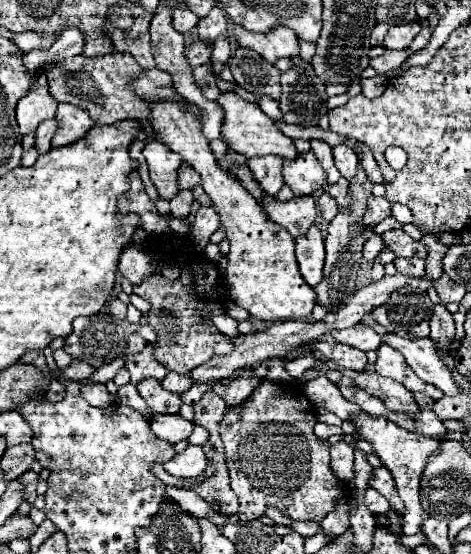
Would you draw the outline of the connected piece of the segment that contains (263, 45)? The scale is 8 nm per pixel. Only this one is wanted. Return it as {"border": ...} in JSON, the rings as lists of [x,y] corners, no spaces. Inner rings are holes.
{"border":[[[234,28],[234,36],[240,46],[252,48],[260,56],[264,56],[270,64],[276,64],[280,58],[292,58],[300,54],[298,36],[290,28],[276,28],[268,34]]]}

